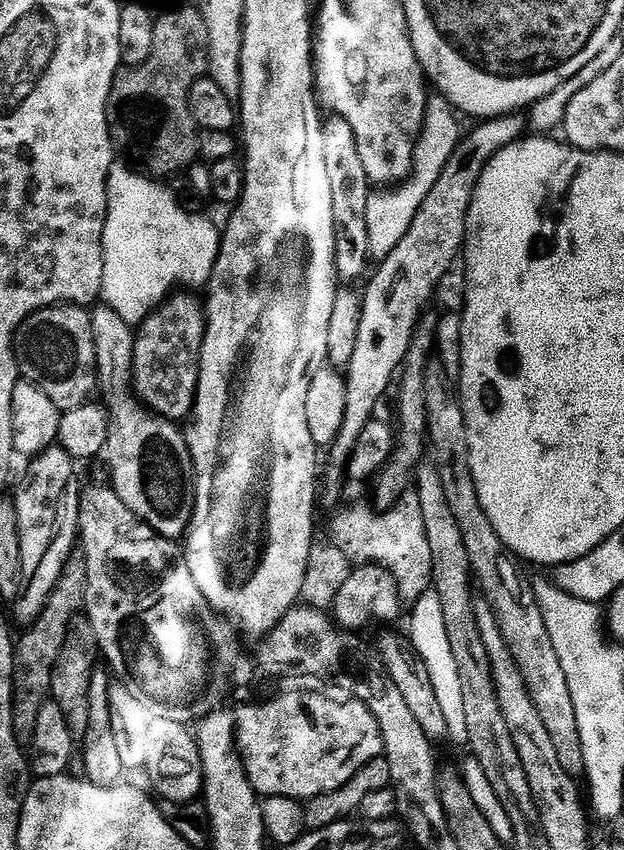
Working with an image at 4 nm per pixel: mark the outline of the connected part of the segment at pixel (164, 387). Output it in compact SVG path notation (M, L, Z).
M172 294L164 300L151 314L145 316L136 336L136 344L131 345L132 359L130 361L130 380L134 385L137 397L153 413L161 417L169 416L172 420L180 420L193 411L196 403L196 382L198 379L198 361L200 359L200 343L204 340L204 325L206 323L206 312L195 300L195 295L176 296Z

